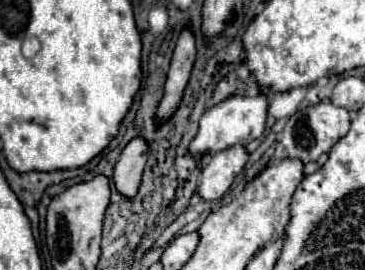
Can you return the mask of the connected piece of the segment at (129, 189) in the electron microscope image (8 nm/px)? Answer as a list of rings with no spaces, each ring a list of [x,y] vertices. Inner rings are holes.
[[[134,137],[124,147],[124,151],[114,167],[114,183],[122,195],[126,195],[126,197],[136,195],[146,159],[148,159],[148,143],[142,137]]]

